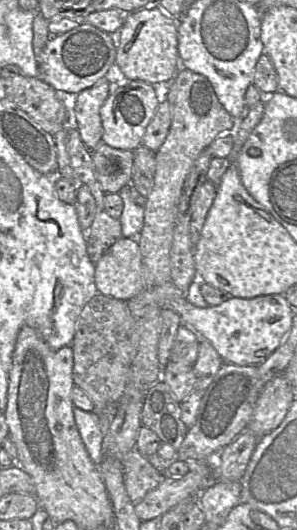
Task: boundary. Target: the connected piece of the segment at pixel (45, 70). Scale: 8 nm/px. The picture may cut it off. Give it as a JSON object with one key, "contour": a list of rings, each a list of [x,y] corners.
{"contour":[[[80,22],[79,25],[63,34],[51,36],[38,62],[40,78],[49,84],[56,92],[67,92],[77,95],[103,79],[112,64],[115,63],[117,34],[110,34],[97,27]]]}

